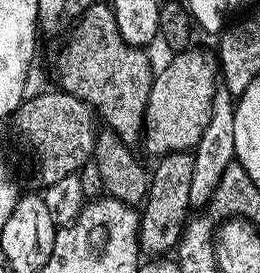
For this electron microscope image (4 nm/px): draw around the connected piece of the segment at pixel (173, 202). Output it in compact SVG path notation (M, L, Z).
M190 150L174 151L162 156L159 163L149 171L151 184L147 190L147 198L141 207L139 217L139 250L147 257L163 257L174 252L179 246L179 240L183 238L183 228L187 226L189 212L192 210L189 188L192 187L194 157Z

